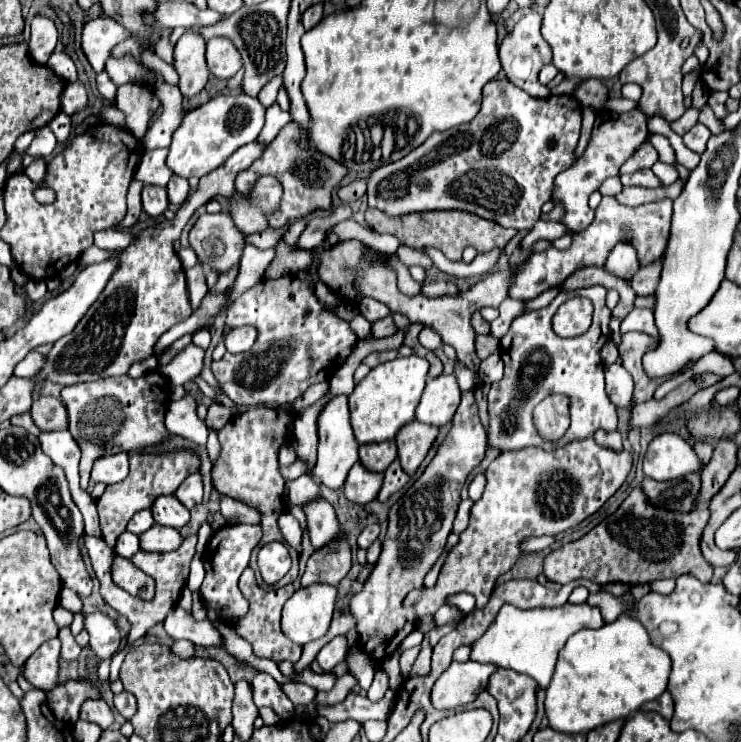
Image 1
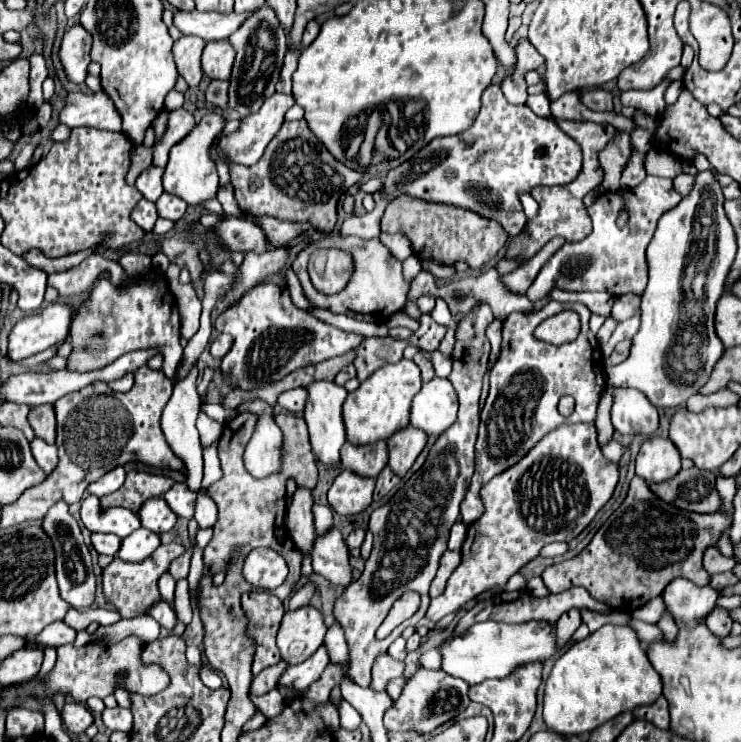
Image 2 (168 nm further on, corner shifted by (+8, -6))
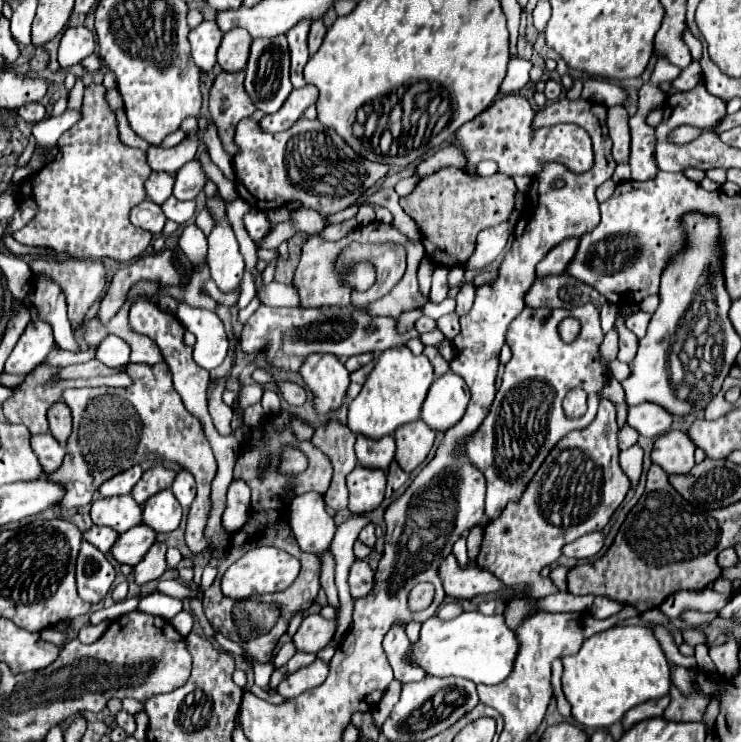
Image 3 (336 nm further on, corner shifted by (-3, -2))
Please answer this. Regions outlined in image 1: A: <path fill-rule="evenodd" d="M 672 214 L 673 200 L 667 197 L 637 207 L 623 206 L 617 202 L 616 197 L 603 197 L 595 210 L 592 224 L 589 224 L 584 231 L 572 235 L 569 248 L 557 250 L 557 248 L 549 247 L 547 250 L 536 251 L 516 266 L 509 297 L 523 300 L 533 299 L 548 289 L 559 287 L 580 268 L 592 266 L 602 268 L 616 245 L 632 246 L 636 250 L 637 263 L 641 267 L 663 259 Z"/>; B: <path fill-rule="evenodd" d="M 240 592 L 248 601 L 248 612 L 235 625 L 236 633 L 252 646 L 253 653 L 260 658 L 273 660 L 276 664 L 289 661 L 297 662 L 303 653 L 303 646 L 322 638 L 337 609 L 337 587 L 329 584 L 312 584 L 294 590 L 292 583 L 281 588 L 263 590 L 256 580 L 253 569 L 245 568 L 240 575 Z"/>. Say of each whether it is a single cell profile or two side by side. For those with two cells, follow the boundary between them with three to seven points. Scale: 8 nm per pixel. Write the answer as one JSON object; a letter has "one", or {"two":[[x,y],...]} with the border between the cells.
{"A":"one","B":{"two":[[294,590],[282,606],[280,628],[293,643],[297,643],[301,647]]}}

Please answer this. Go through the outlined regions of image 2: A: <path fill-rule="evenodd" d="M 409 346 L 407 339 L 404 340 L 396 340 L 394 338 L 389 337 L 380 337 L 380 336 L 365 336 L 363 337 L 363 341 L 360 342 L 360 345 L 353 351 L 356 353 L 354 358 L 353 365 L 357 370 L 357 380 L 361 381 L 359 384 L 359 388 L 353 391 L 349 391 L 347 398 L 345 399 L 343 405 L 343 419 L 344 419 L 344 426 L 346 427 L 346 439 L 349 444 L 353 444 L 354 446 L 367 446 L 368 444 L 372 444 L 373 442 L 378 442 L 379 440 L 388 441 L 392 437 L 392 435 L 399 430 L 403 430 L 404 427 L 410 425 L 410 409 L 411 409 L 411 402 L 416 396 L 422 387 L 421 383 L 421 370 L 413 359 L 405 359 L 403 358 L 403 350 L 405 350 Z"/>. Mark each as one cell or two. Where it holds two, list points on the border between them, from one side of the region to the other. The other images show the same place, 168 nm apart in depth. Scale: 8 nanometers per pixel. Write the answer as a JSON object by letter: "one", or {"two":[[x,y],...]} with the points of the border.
{"A":{"two":[[402,356],[395,363],[381,365],[361,381]]}}

